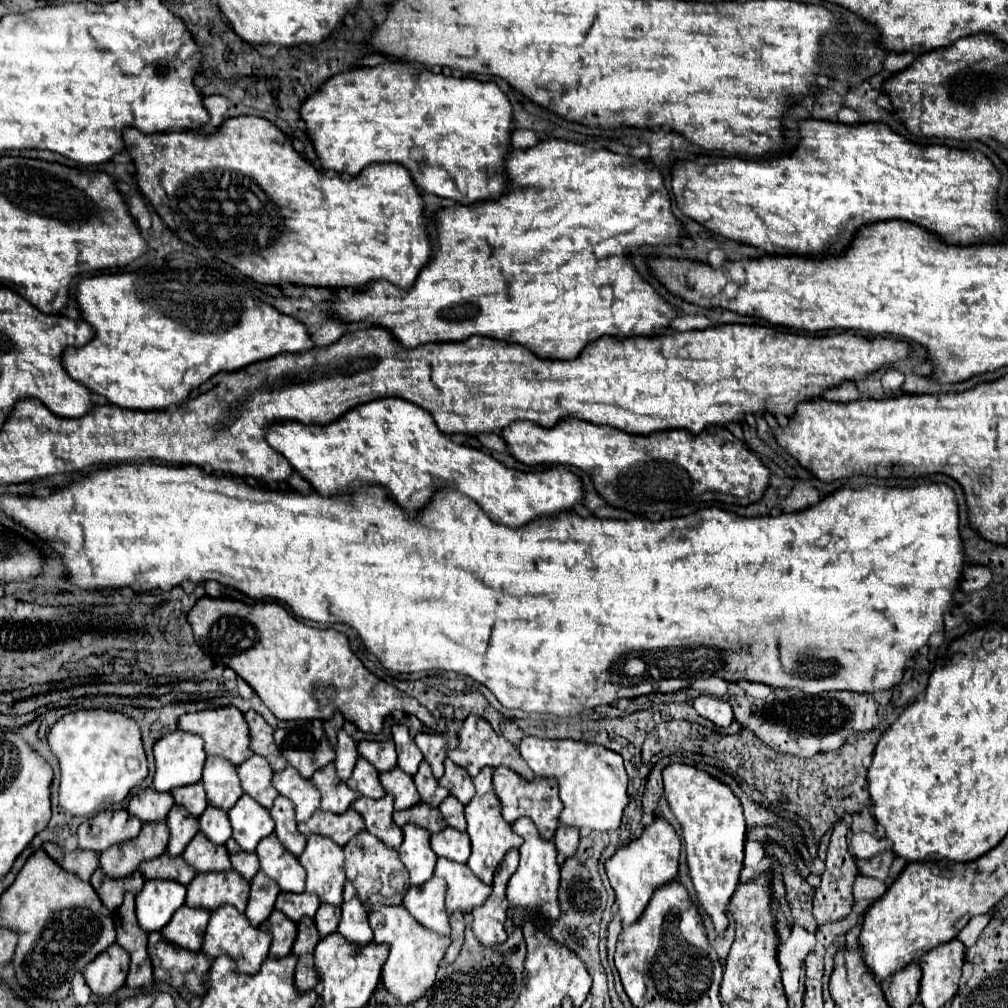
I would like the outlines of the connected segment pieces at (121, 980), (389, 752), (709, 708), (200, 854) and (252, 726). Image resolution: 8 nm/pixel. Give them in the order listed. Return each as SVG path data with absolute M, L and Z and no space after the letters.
M117 948L119 954L109 954L109 952L101 952L93 964L89 964L83 970L83 978L87 982L87 986L91 988L93 994L101 996L101 998L109 998L111 994L115 994L119 988L125 986L125 976L127 976L127 954Z
M361 740L357 744L357 752L361 758L371 762L377 772L389 772L397 766L397 752L393 746L393 740L385 742L375 742L375 740Z
M699 696L693 702L693 708L697 710L699 716L711 720L713 724L727 728L733 722L733 710L729 706L729 702L713 698L713 696Z
M201 832L187 844L183 860L201 872L225 872L231 870L229 854L225 846L213 846Z
M253 710L245 712L245 720L249 724L249 738L251 738L249 748L255 754L267 758L273 772L281 772L287 766L287 762L281 758L281 752L277 750L277 746L273 742L273 728Z

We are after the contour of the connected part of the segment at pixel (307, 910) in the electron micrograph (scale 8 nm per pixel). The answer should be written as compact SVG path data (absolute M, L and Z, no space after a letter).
M281 892L275 902L275 910L281 910L293 922L299 922L303 916L313 918L317 908L319 908L319 898L315 894L305 894L305 892L301 894Z

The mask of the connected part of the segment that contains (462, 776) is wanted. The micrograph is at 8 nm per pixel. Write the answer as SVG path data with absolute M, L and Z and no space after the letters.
M449 758L445 760L445 774L443 778L439 780L439 784L443 788L447 788L451 792L451 796L455 796L461 804L469 804L469 800L473 798L475 794L475 788L473 788L473 782L471 782L471 776L457 768L453 762L449 762Z

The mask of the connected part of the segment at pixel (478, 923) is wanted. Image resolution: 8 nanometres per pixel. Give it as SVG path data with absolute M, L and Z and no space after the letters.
M511 850L501 866L497 868L497 874L493 878L493 892L491 896L487 898L485 906L473 910L473 932L477 936L477 940L487 946L487 948L493 948L493 946L499 946L507 940L507 934L505 934L505 918L507 918L507 898L505 898L505 888L507 888L507 882L509 878L513 876L513 872L517 870L517 862L519 862L519 852L517 850Z

